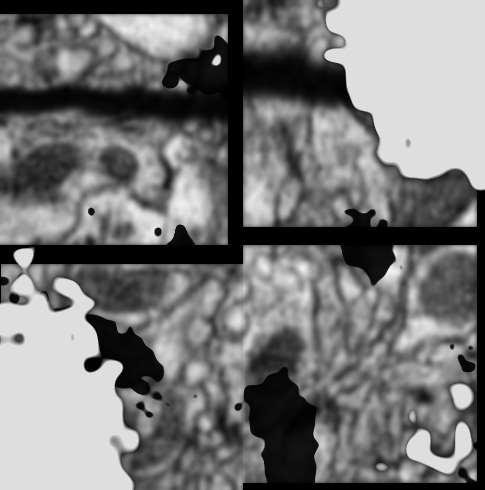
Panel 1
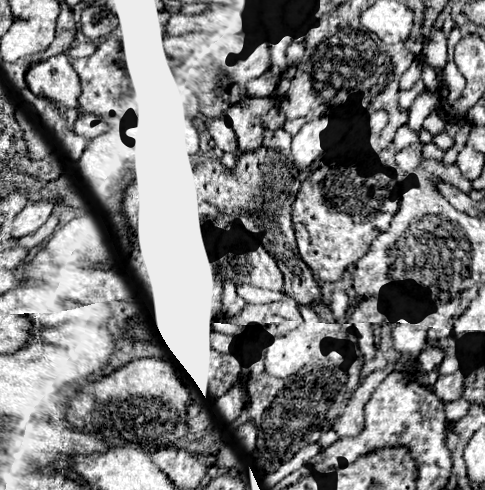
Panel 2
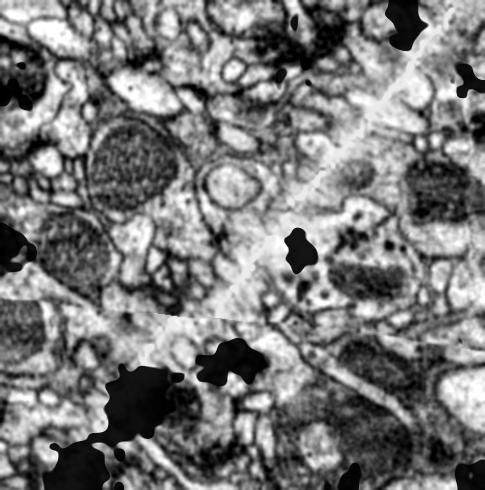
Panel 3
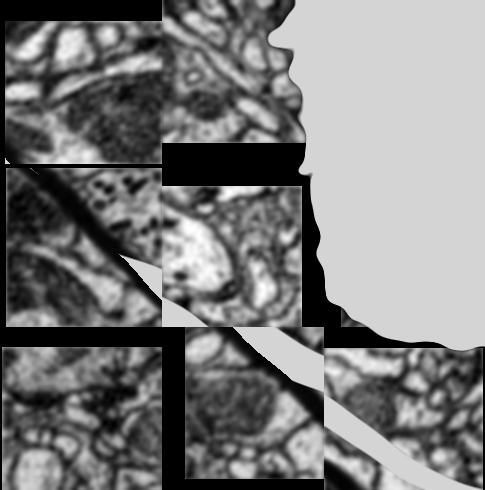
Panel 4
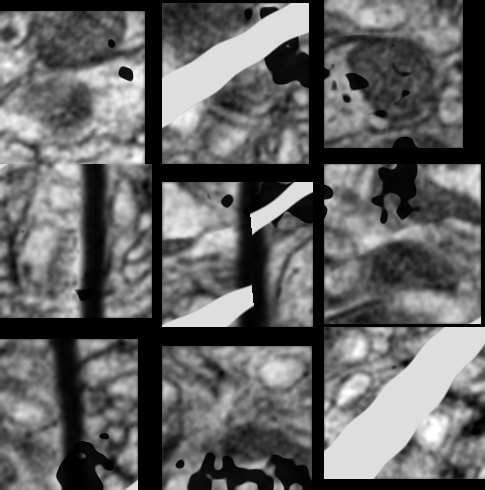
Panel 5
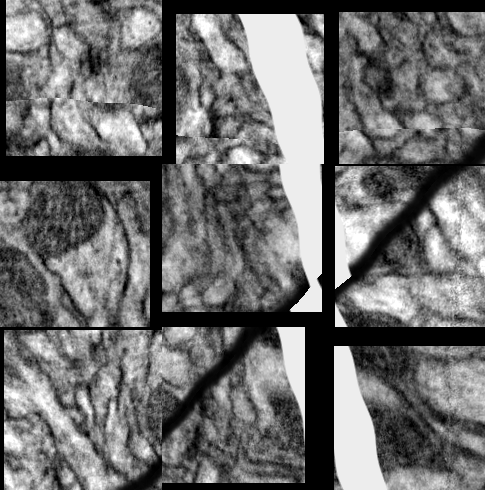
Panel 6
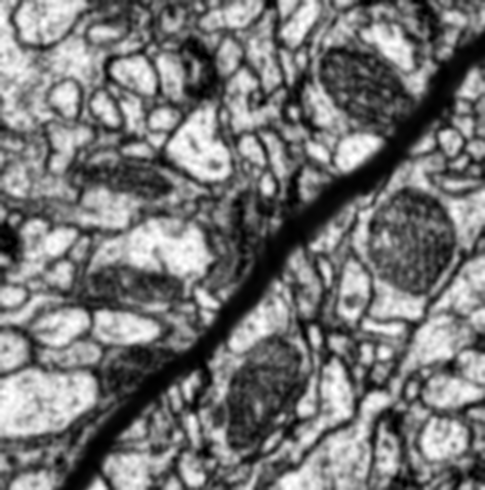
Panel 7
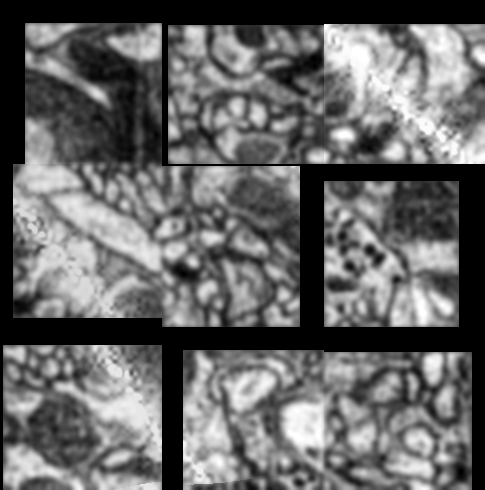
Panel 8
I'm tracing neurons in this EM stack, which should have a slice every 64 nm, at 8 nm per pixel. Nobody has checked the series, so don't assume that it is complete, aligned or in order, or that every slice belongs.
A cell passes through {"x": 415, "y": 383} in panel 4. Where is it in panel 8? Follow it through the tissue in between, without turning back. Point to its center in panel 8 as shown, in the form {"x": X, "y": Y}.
{"x": 32, "y": 380}

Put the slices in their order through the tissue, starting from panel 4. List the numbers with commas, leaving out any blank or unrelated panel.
4, 8, 3, 1, 5, 6, 7, 2

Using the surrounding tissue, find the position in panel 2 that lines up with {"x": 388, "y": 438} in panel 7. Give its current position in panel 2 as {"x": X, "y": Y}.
{"x": 439, "y": 451}

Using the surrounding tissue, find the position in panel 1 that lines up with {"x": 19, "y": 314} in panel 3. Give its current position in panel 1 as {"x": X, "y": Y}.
{"x": 446, "y": 275}

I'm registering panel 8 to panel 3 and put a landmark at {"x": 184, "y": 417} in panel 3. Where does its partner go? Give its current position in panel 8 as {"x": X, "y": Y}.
{"x": 349, "y": 100}

